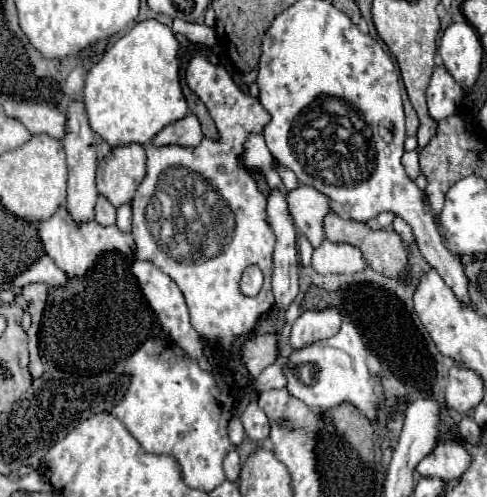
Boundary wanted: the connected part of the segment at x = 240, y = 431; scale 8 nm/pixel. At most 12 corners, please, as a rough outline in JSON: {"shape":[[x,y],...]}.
{"shape":[[239,417],[229,423],[229,439],[239,445],[245,437]]}

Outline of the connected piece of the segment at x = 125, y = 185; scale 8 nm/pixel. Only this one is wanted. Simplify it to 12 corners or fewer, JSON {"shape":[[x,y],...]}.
{"shape":[[139,143],[113,147],[99,161],[97,189],[115,207],[145,177]]}

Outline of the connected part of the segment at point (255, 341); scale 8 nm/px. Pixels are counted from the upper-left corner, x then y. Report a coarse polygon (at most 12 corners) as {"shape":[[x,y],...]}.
{"shape":[[249,335],[241,347],[247,375],[275,361],[277,335]]}

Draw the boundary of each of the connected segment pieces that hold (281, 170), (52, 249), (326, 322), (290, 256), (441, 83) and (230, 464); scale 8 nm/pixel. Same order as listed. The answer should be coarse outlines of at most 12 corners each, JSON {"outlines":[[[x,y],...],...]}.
{"outlines":[[[275,161],[275,171],[289,191],[299,185],[289,167]],[[67,209],[39,223],[45,253],[67,277],[85,275],[133,235],[97,221],[75,227]],[[303,311],[291,329],[291,347],[329,339],[341,313]],[[267,195],[275,307],[285,311],[299,293],[297,227],[287,197]],[[443,65],[427,89],[429,115],[457,115],[459,83]],[[233,449],[225,461],[225,477],[229,481],[239,479],[239,453]]]}

